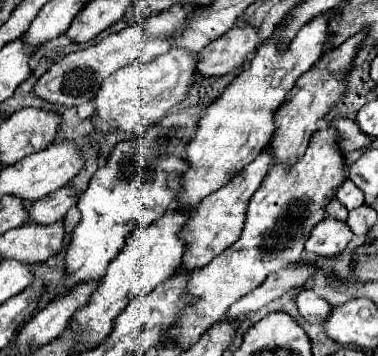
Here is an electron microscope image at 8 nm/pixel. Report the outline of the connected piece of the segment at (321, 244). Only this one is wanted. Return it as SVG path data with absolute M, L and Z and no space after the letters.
M325 217L323 221L319 221L307 243L305 243L305 253L313 253L313 255L321 255L321 257L333 257L337 253L343 253L347 249L347 245L351 243L353 235L351 229L347 227L347 223L337 221L333 217Z

